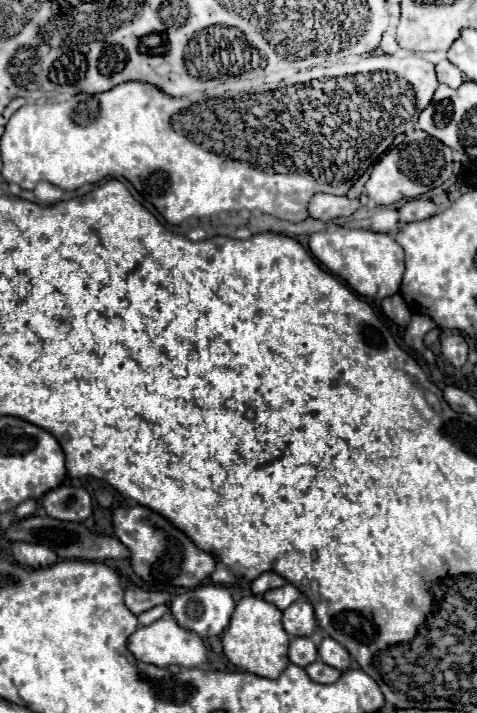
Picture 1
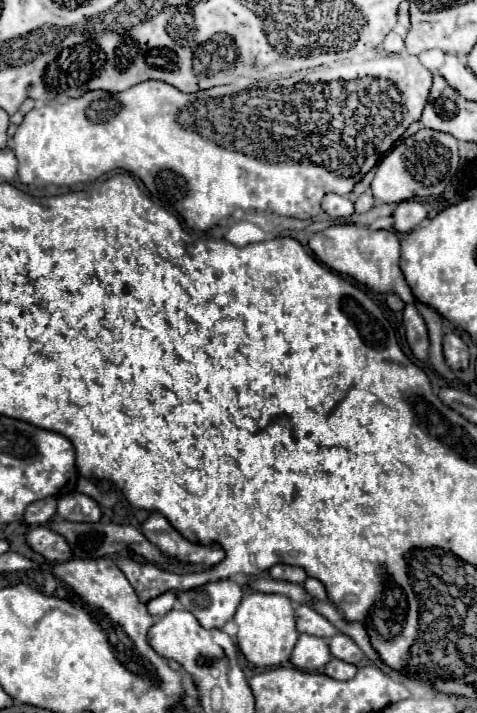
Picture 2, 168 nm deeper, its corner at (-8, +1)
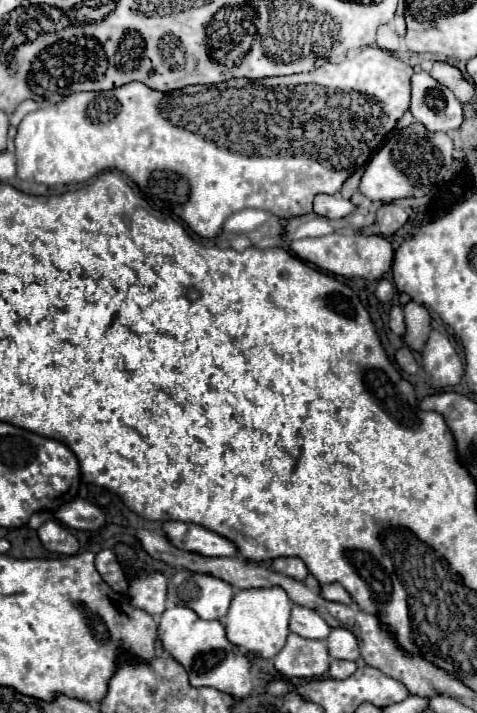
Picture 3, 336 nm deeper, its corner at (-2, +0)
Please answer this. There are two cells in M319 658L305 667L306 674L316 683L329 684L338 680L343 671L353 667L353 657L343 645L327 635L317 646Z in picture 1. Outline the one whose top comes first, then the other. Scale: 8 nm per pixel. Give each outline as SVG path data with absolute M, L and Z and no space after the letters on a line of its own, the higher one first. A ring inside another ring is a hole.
M325 635L322 642L317 646L317 651L319 659L340 672L353 667L353 657L343 645L340 645L332 637Z
M317 658L315 663L311 663L305 667L306 674L310 676L312 681L316 683L329 684L338 680L342 672L330 665L324 663L321 659Z

